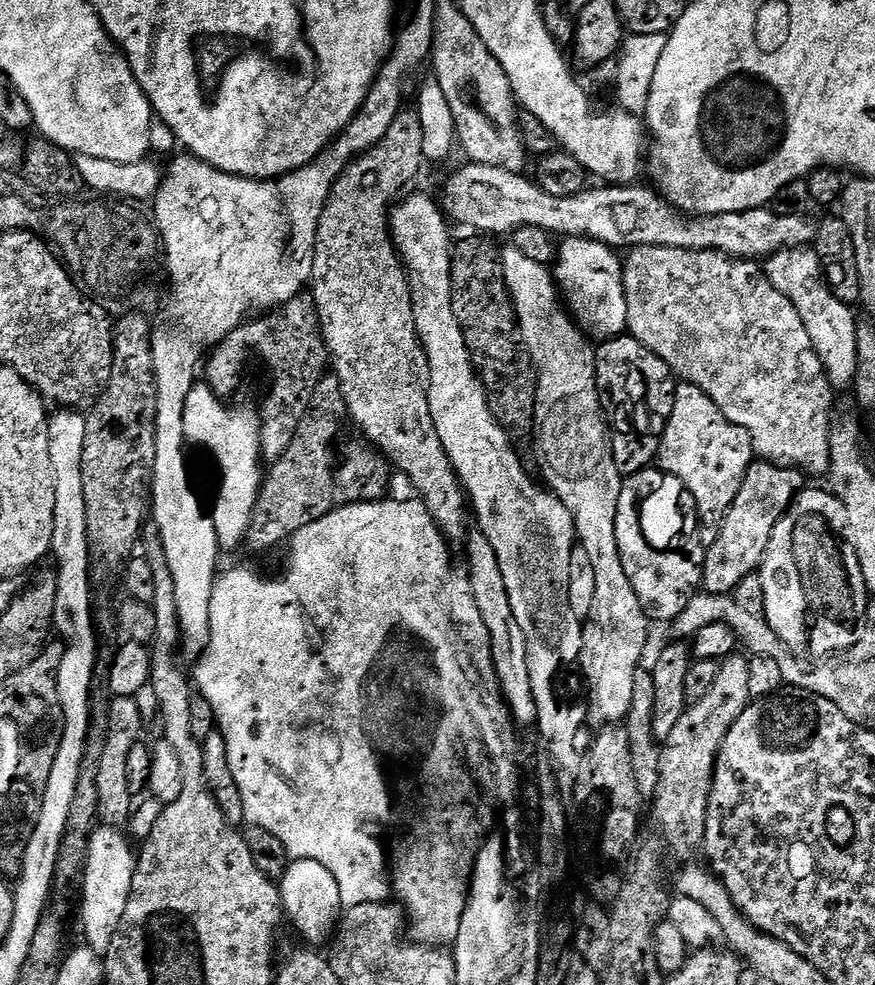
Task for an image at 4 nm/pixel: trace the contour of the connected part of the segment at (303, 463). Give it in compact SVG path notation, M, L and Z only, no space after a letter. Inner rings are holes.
M334 374L324 375L314 390L312 406L308 409L306 418L302 418L294 434L294 442L290 442L287 450L269 467L272 468L269 472L267 469L263 477L260 497L246 537L246 548L250 551L268 552L271 548L278 547L283 540L285 543L298 530L318 522L334 510L351 504L370 504L373 500L383 500L389 495L389 461L375 447L367 443L359 444L344 433L343 420L346 420L347 416L348 408L344 405L343 394L340 393L340 379Z

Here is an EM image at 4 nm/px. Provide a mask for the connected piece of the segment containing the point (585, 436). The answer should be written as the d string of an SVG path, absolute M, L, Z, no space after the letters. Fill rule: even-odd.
M508 246L503 249L500 257L502 266L504 267L504 281L508 287L508 293L512 296L512 305L516 307L516 320L520 324L520 333L526 342L526 346L530 350L532 360L536 363L536 371L538 379L536 382L536 423L534 425L534 433L536 432L536 456L540 459L540 472L544 475L543 483L547 485L551 491L556 493L556 496L566 506L566 510L570 510L570 514L576 523L576 535L578 537L579 547L586 550L587 556L590 557L590 562L594 562L594 606L592 607L592 615L584 624L584 641L582 642L582 650L580 651L580 659L578 661L578 668L584 671L584 676L588 679L588 688L592 693L588 696L588 708L586 707L586 716L589 721L592 720L596 726L616 726L628 716L628 711L632 708L632 699L636 696L636 671L640 668L640 659L644 656L644 647L648 644L648 627L650 621L647 614L644 613L644 604L638 598L638 594L634 594L634 586L630 586L630 578L626 578L626 570L622 570L622 558L618 550L618 538L616 537L616 515L618 514L618 498L620 491L624 485L624 480L620 475L618 466L614 462L614 454L612 453L612 436L610 435L610 425L606 419L604 408L600 405L600 391L596 385L596 348L593 341L578 327L575 319L566 311L565 305L562 303L561 293L558 291L558 285L554 279L553 273L547 267L538 262L534 262L530 258L526 258L526 254L522 254L522 250Z

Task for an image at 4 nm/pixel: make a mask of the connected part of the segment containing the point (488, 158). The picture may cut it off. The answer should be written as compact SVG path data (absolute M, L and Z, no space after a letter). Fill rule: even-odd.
M440 2L436 5L430 68L431 64L436 71L433 72L434 79L442 86L446 102L450 102L450 114L454 114L456 123L456 138L459 147L464 147L467 159L474 164L523 173L530 153L524 148L524 140L520 137L518 101L512 83L498 58L490 54L486 42L478 38L478 30L474 30L459 3Z

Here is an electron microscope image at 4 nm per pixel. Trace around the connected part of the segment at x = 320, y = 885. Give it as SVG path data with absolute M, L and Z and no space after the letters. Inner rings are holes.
M292 860L284 875L278 881L280 902L283 915L296 927L296 932L305 940L305 945L327 945L333 939L340 923L342 905L338 882L334 882L334 874L322 866L322 862L313 860Z

